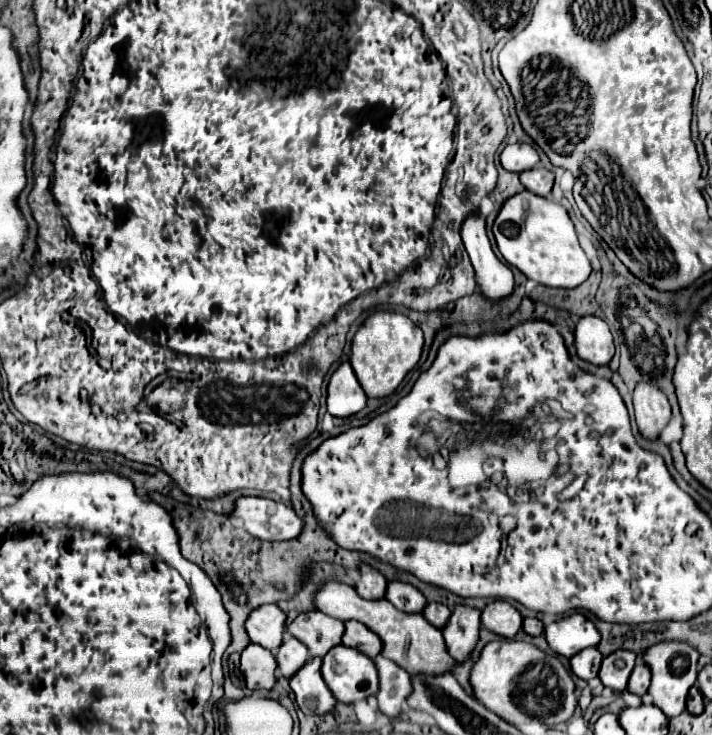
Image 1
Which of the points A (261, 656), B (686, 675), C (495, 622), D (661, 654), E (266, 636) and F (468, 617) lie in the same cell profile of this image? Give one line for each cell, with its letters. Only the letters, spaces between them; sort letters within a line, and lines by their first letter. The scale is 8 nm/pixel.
A
B D
C
E
F

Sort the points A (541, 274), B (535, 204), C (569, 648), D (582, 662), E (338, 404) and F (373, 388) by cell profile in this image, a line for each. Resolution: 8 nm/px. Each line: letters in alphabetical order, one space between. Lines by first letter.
A B
C
D
E
F

